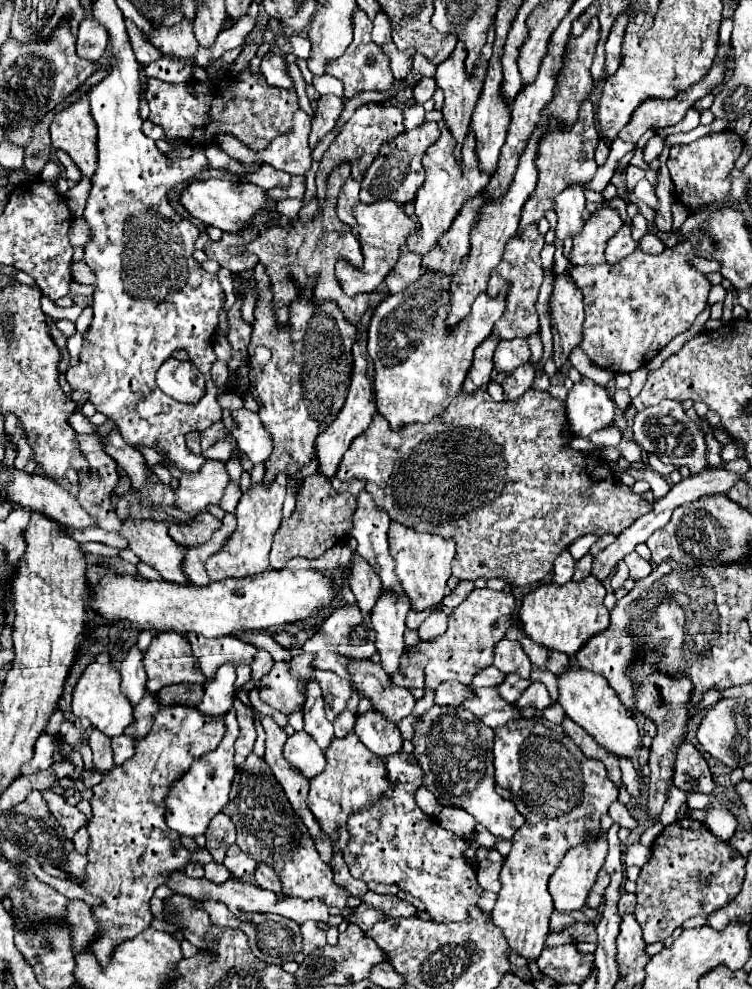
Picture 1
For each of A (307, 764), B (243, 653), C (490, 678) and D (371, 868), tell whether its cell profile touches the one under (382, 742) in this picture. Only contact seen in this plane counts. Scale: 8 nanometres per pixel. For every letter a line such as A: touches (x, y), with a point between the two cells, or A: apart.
A: apart
B: apart
C: apart
D: touches (392, 753)

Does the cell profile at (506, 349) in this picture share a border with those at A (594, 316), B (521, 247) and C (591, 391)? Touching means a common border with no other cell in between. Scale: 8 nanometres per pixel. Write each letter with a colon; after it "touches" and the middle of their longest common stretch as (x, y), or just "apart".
A: apart
B: touches (512, 339)
C: apart

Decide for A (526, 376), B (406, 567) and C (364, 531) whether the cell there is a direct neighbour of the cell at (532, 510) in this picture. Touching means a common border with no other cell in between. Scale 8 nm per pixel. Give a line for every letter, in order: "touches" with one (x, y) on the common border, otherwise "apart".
A: touches (519, 398)
B: touches (432, 534)
C: touches (377, 506)

